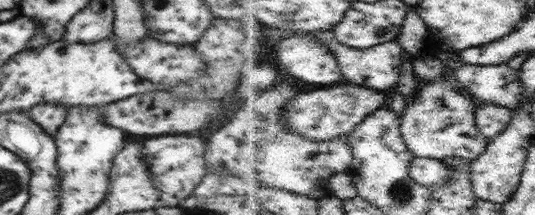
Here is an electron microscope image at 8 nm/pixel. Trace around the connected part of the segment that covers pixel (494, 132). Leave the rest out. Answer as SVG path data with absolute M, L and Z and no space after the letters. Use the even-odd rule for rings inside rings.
M487 101L478 102L477 124L482 134L490 139L501 136L512 124L514 116L514 110L509 107Z

